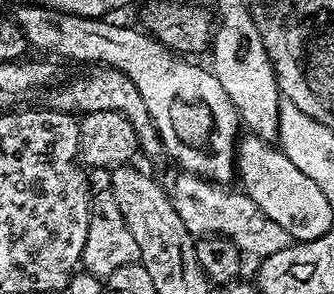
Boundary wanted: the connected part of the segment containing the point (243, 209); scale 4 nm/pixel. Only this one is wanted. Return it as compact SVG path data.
M184 169L178 170L178 172L178 175L167 183L167 194L175 213L179 213L183 225L187 225L187 229L194 237L224 235L246 256L257 255L258 260L266 259L271 253L279 253L279 249L289 247L291 240L287 229L283 229L277 222L271 221L271 217L267 217L267 213L263 213L263 209L259 209L259 205L255 205L255 201L251 201L251 197L245 194L244 190L232 191L234 189L232 186L212 183L209 179L202 179L200 175L192 175Z

